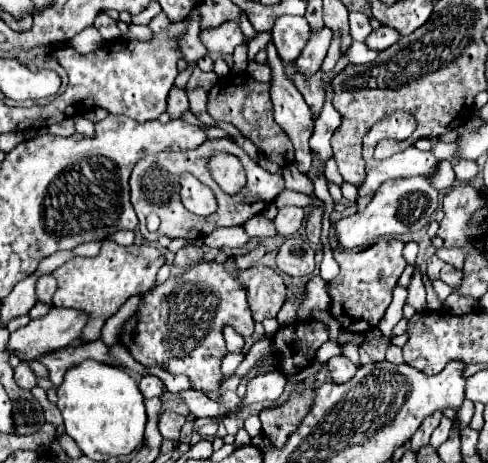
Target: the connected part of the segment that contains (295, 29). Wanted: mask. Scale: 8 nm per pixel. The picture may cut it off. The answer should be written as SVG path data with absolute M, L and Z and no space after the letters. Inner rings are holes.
M280 16L272 28L272 42L284 62L294 62L308 42L310 26L304 16Z

